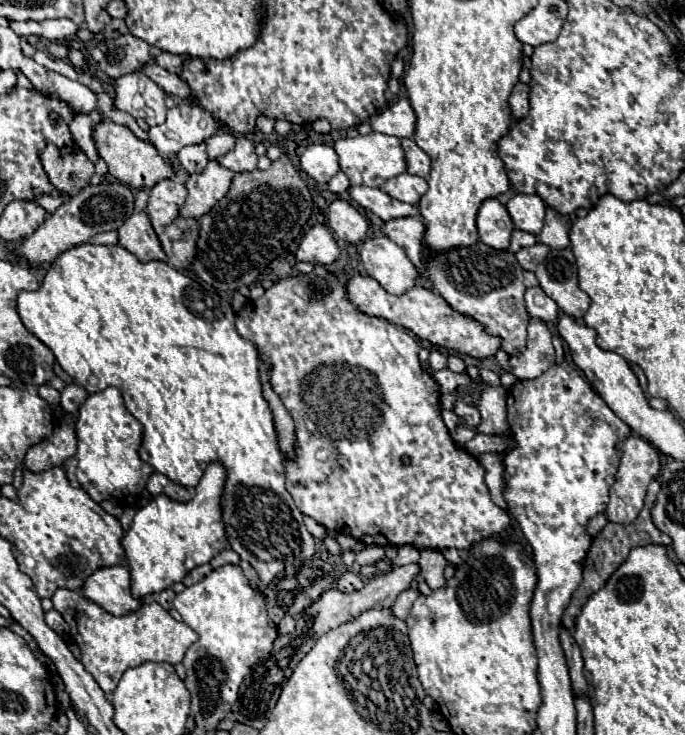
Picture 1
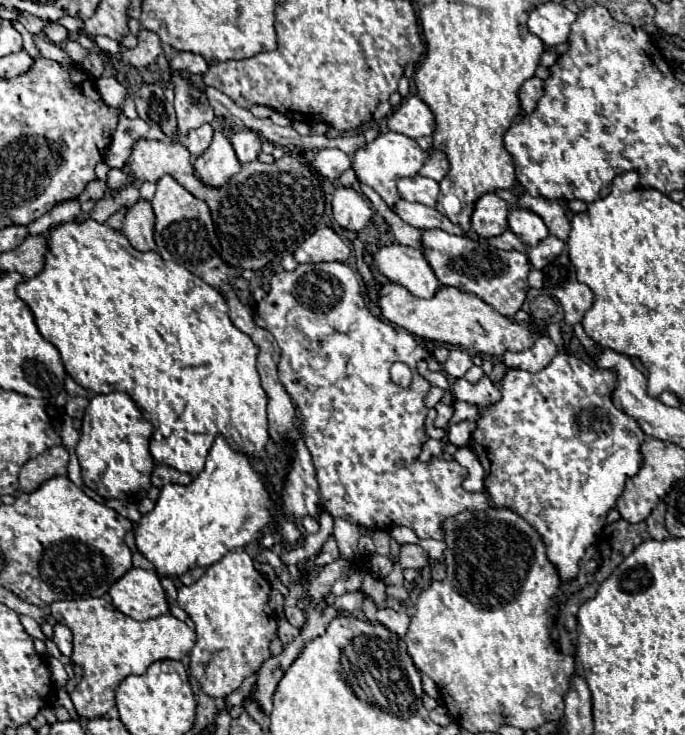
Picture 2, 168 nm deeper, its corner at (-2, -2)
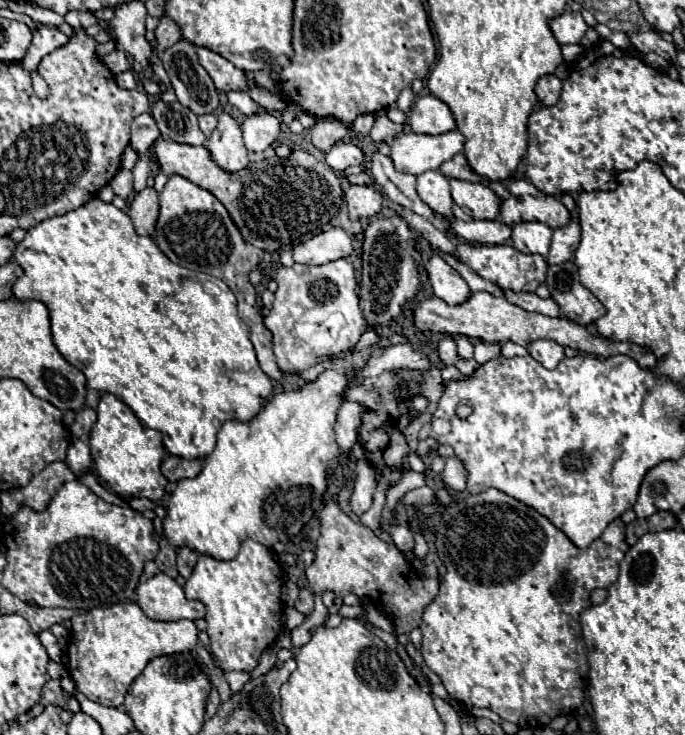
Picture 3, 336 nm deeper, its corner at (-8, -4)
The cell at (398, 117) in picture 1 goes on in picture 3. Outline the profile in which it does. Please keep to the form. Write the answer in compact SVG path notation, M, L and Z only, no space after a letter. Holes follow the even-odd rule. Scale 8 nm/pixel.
M433 94L415 100L407 122L417 134L445 134L455 128L453 112Z

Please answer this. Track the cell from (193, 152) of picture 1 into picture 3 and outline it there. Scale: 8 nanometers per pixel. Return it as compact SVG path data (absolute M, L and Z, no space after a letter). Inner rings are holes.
M201 114L201 116L199 116L199 126L201 126L201 130L203 130L207 136L211 136L213 128L217 126L217 116L215 116L215 114Z

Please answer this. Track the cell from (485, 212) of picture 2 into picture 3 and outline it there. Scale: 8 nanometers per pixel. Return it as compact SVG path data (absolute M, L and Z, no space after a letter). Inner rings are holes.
M449 178L453 200L465 214L473 216L475 220L495 220L499 212L499 198L489 186Z

